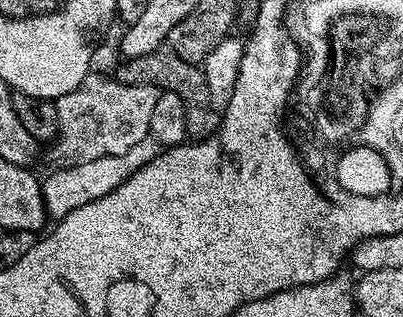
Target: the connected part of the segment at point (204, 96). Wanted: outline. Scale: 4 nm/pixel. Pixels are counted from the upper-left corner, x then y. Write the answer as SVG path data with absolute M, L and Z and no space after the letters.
M171 49L152 51L137 59L124 59L121 67L114 71L115 78L121 83L149 83L161 91L178 93L186 108L184 130L193 140L209 139L220 126L221 116L218 108L210 101L210 89L206 85L203 70L195 63L182 61Z

